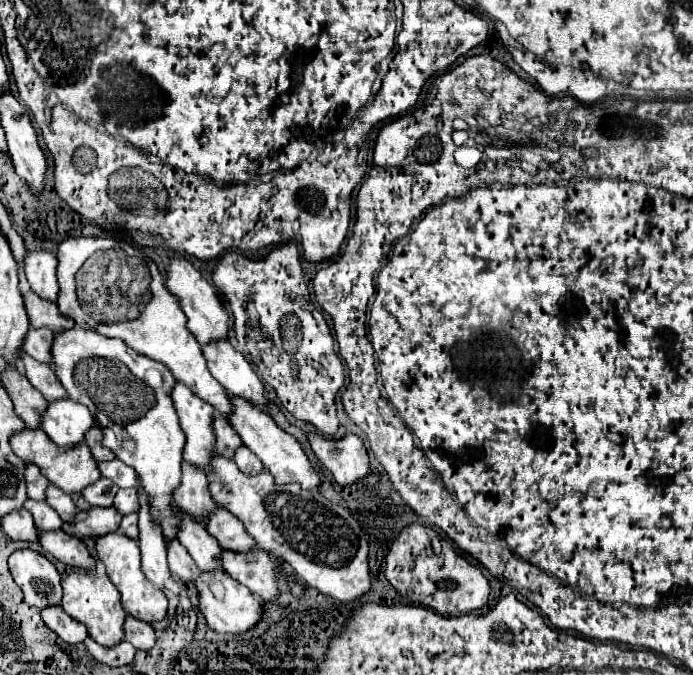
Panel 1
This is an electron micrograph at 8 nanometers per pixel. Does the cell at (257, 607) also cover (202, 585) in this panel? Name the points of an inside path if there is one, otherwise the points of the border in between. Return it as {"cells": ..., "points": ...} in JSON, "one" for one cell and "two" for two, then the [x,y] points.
{"cells":"one","points":[[247,614],[214,604]]}

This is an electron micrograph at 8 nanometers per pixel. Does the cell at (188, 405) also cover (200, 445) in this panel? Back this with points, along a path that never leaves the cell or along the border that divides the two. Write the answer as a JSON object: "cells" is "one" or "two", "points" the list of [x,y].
{"cells":"one","points":[[195,425]]}

